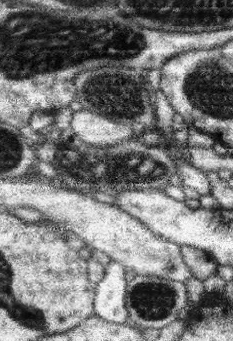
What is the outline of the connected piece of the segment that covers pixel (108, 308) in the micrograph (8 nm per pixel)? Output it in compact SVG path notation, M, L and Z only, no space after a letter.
M110 261L104 281L99 283L95 310L98 317L107 322L129 324L128 310L125 307L127 281L124 279L126 270L120 263Z

